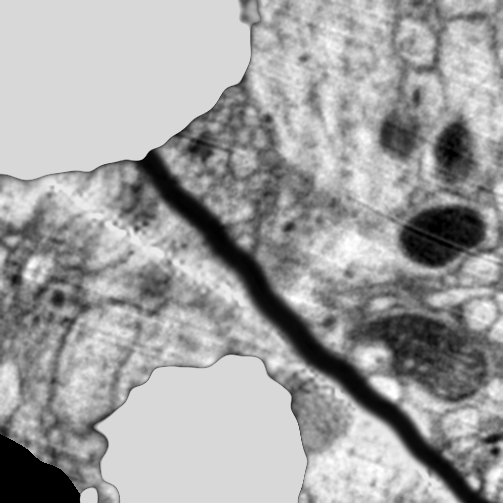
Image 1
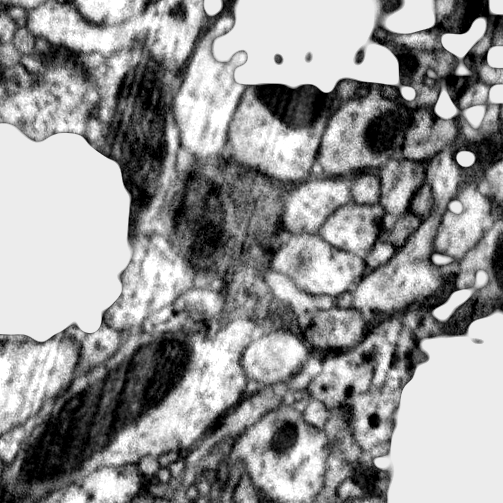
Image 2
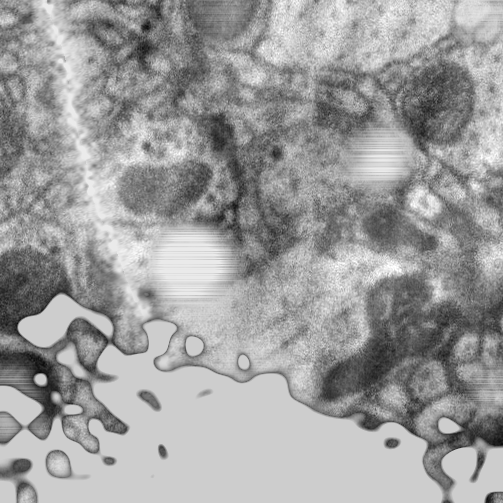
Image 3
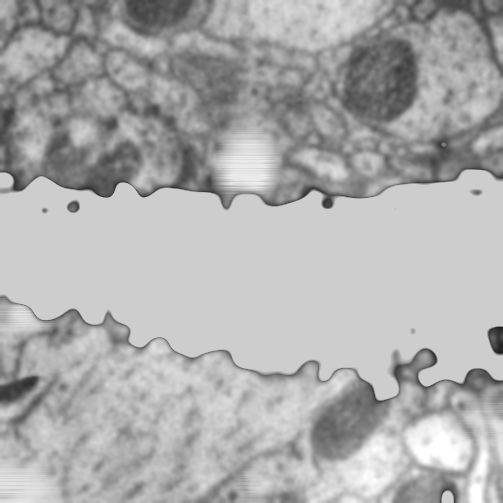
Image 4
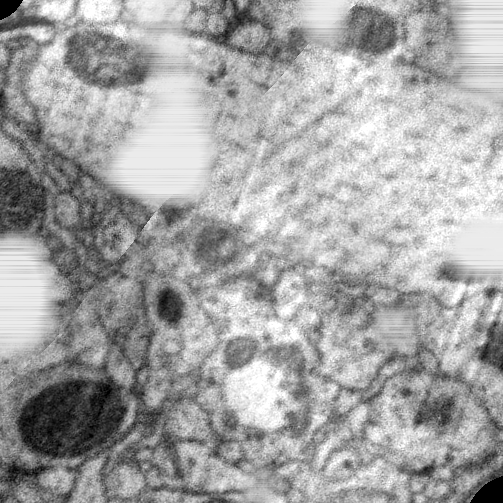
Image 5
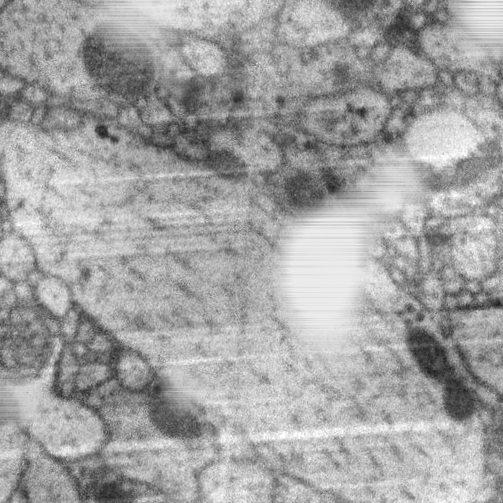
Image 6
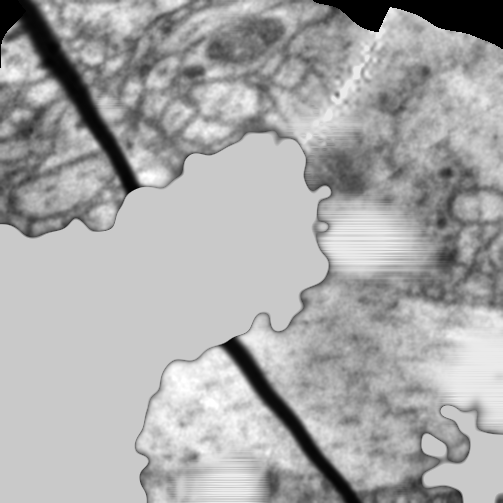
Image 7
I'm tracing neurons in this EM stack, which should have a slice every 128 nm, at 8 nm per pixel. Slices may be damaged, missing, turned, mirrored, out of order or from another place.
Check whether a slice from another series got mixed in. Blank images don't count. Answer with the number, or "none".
2

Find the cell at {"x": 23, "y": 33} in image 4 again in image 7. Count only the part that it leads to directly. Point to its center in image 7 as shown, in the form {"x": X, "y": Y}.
{"x": 231, "y": 102}

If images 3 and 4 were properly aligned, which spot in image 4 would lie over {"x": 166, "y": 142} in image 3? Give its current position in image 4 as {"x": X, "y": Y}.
{"x": 107, "y": 132}

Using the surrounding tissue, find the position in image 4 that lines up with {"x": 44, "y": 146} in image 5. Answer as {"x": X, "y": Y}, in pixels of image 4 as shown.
{"x": 403, "y": 143}

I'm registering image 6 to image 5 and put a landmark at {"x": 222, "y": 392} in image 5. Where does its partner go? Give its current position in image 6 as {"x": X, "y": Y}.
{"x": 413, "y": 114}

